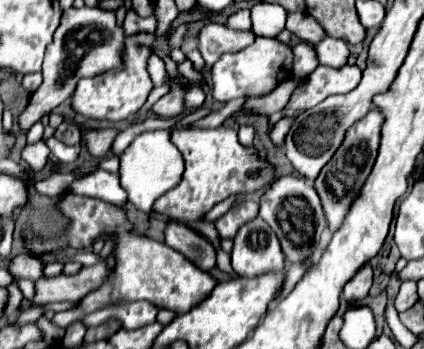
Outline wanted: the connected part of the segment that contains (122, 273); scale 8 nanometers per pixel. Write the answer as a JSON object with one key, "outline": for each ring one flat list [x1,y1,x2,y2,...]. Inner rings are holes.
{"outline":[[68,192,64,198,60,198,56,206,60,208,62,216,68,220,66,228,62,228,60,234,54,238,36,234,30,228,22,230,24,248,30,254,56,252,66,246,80,250,80,248,92,246,100,236,104,236,106,240,108,238,114,240,114,258,116,258,112,274,98,290,90,292,76,308,66,310,66,312,58,312,52,316,52,324,56,324,58,328,66,330,70,322,82,320,82,316,96,312,98,308,104,308,112,300,130,300,130,302,148,300,158,308,168,308,168,310,182,314,182,312,188,312,202,298,206,298,208,292,212,292,212,288,216,286,216,280,208,272,196,268,180,252,172,250,170,246,166,246,162,242,156,242,152,238,138,234,134,230,134,226,128,222,124,206,110,204,110,202,104,202,98,198,90,198,90,196,78,196,72,192]]}

